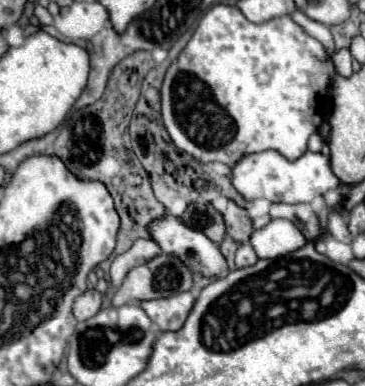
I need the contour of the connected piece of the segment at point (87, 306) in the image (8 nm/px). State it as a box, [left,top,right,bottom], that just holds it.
[73,290,101,322]

